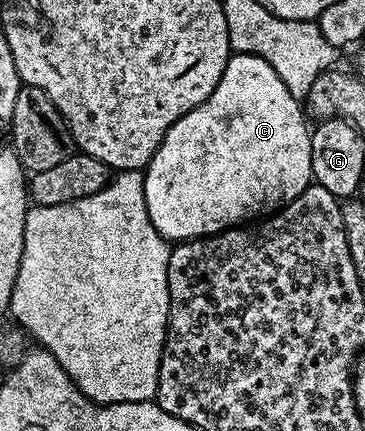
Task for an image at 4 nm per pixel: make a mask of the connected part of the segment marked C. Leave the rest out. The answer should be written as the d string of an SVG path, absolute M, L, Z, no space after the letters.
M232 53L217 87L213 87L213 95L209 95L209 99L205 99L205 103L193 107L193 111L181 115L181 119L177 119L177 123L173 123L173 127L169 127L169 131L165 131L165 139L161 139L157 151L151 157L151 162L142 170L145 207L153 227L169 243L194 241L197 237L211 237L214 233L224 233L226 229L246 226L256 219L263 219L274 214L284 205L297 200L313 181L311 175L312 126L307 125L307 121L309 122L309 117L300 98L289 95L289 87L285 87L285 83L281 83L281 75L277 75L277 71L273 71L273 67L269 67L269 63L265 63L265 59L261 59L257 55Z

